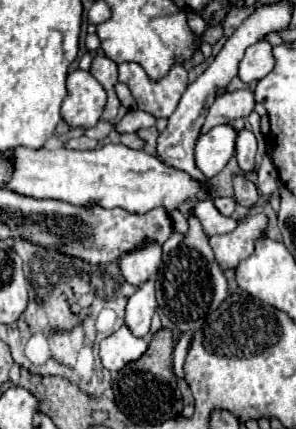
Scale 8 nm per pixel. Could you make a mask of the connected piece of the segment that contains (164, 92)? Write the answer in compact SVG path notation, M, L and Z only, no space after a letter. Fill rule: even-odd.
M123 62L119 64L119 82L129 86L139 110L155 118L169 118L187 89L188 72L182 64L177 64L165 78L151 82L139 64Z

